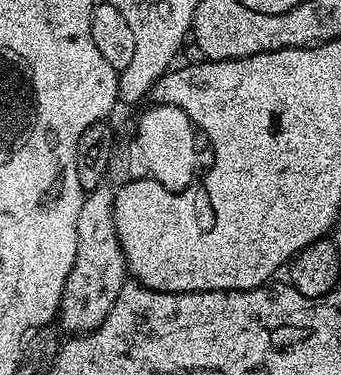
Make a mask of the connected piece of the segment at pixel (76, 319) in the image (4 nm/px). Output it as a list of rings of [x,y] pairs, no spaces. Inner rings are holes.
[[[109,183],[88,190],[79,210],[75,263],[71,267],[71,275],[67,275],[59,310],[60,328],[69,335],[91,333],[99,328],[103,319],[107,319],[111,307],[115,307],[115,299],[119,299],[119,291],[123,291],[127,280],[123,247],[119,243],[113,218],[114,192],[114,186],[109,186]]]

